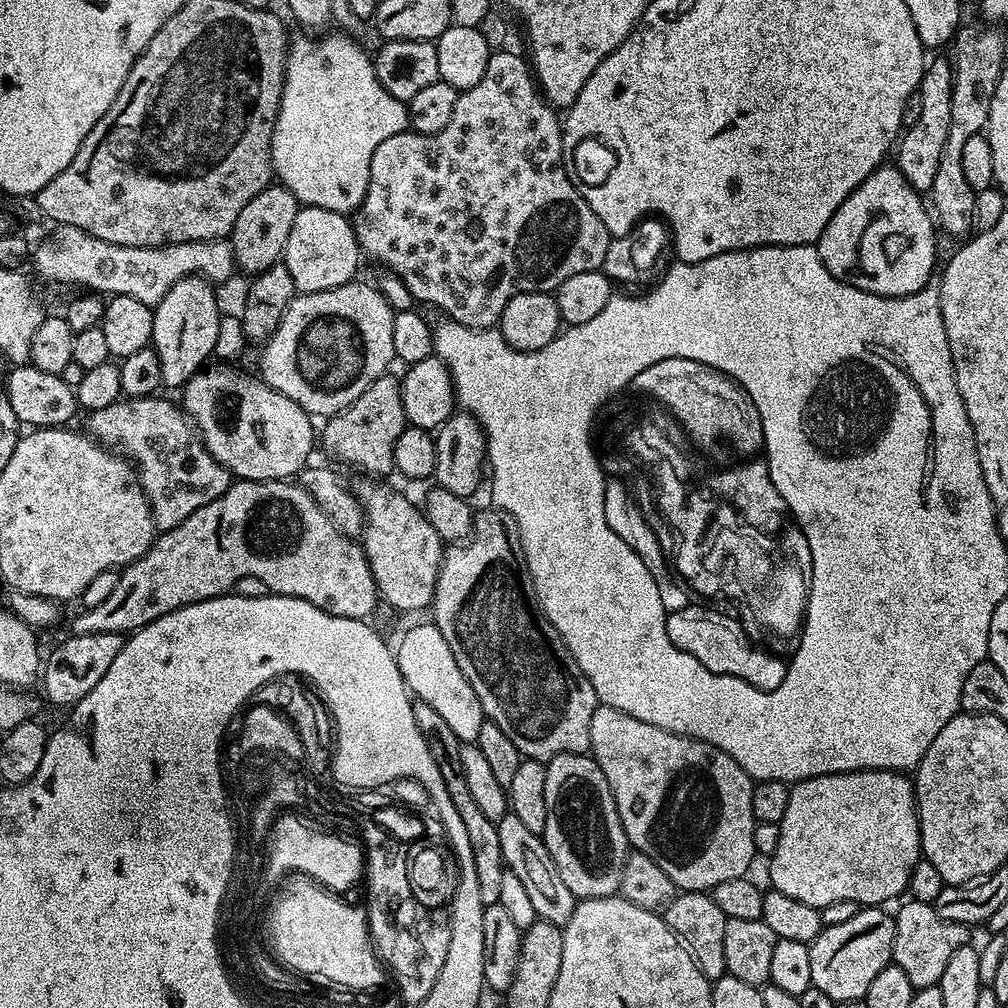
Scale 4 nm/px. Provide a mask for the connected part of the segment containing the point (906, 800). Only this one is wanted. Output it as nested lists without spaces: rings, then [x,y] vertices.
[[[869,768],[866,772],[839,772],[829,776],[819,776],[809,780],[799,780],[791,785],[790,803],[786,806],[786,814],[780,819],[780,837],[778,846],[770,858],[772,864],[768,868],[768,876],[772,879],[771,887],[777,892],[786,894],[790,898],[798,898],[798,902],[806,902],[815,908],[830,906],[830,902],[842,902],[849,900],[858,906],[884,906],[887,900],[895,896],[905,895],[910,874],[914,866],[922,858],[920,851],[920,818],[916,814],[916,789],[913,781],[902,772],[883,772]]]

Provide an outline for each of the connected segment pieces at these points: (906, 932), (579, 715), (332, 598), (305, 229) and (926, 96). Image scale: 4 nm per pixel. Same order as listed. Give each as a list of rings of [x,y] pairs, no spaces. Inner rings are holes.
[[[911,898],[905,899],[900,909],[895,909],[894,919],[894,946],[892,947],[892,963],[898,966],[898,970],[906,973],[906,978],[910,978],[910,986],[913,990],[918,988],[934,988],[939,985],[943,972],[950,962],[951,956],[956,951],[962,950],[962,946],[970,943],[969,925],[959,924],[958,922],[946,922],[946,918],[938,918],[938,910],[935,904],[918,902]]]
[[[488,506],[485,512],[477,511],[472,522],[472,535],[463,542],[452,542],[445,547],[444,557],[440,563],[438,582],[434,586],[434,598],[430,605],[431,612],[431,623],[435,624],[438,630],[442,632],[442,637],[446,638],[446,643],[450,646],[450,651],[454,654],[454,659],[458,662],[459,669],[462,670],[462,674],[469,680],[474,694],[477,695],[478,701],[481,702],[485,717],[494,721],[498,726],[498,730],[502,730],[502,734],[506,734],[506,738],[510,738],[510,742],[514,742],[514,746],[519,750],[521,757],[547,762],[560,752],[584,754],[591,749],[590,718],[594,718],[594,710],[598,706],[598,701],[594,694],[594,686],[590,686],[586,674],[582,674],[578,662],[574,662],[566,642],[562,642],[558,630],[554,630],[554,626],[540,608],[540,603],[534,590],[534,582],[530,578],[528,567],[526,566],[518,522],[514,522],[514,518],[510,514],[506,514],[501,508],[495,506]],[[580,675],[582,675],[582,692],[576,690],[576,676]]]
[[[237,479],[226,494],[202,506],[202,510],[194,510],[182,526],[159,533],[146,554],[132,564],[125,564],[110,598],[106,598],[102,606],[84,608],[81,616],[73,618],[71,631],[75,634],[131,634],[182,606],[223,596],[235,589],[242,578],[251,576],[262,578],[269,593],[305,600],[331,616],[364,620],[378,605],[374,574],[363,547],[353,537],[344,536],[336,529],[334,522],[326,518],[322,506],[318,506],[316,499],[299,482]]]
[[[301,207],[300,213],[294,218],[294,227],[290,229],[290,238],[286,238],[282,262],[290,270],[290,278],[294,278],[297,293],[321,292],[334,290],[343,284],[353,283],[356,267],[362,261],[360,244],[356,240],[356,229],[353,221],[345,213],[321,208]]]
[[[947,59],[936,60],[924,69],[924,77],[920,80],[918,101],[920,113],[912,125],[903,129],[894,148],[895,167],[921,194],[931,193],[934,186],[934,174],[938,174],[938,162],[942,162],[942,150],[946,146],[946,138],[950,134],[950,98],[952,97],[952,65]]]

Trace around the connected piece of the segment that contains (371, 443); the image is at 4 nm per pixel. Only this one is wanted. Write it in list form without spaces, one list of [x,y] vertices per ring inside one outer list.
[[[392,374],[378,377],[358,394],[350,407],[327,417],[323,424],[319,443],[324,443],[325,450],[337,460],[337,465],[348,463],[368,478],[388,478],[394,472],[394,442],[398,442],[398,434],[406,427],[400,380]]]

